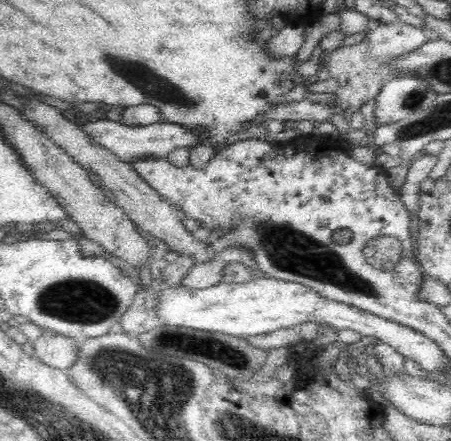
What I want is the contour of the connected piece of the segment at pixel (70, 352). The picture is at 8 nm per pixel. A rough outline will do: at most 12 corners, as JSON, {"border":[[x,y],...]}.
{"border":[[45,332],[32,356],[65,370],[80,359],[78,340]]}

